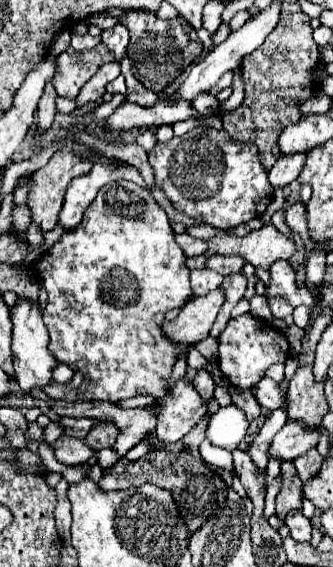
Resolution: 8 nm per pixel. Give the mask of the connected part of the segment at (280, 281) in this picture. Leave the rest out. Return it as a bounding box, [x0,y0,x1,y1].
[266,260,316,306]

